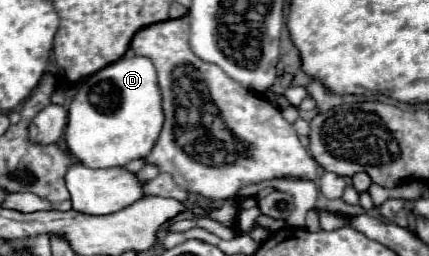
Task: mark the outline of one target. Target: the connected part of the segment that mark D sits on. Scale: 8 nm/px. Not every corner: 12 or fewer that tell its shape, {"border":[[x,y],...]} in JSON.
{"border":[[154,64],[88,76],[66,144],[88,168],[146,158],[162,130]]}

